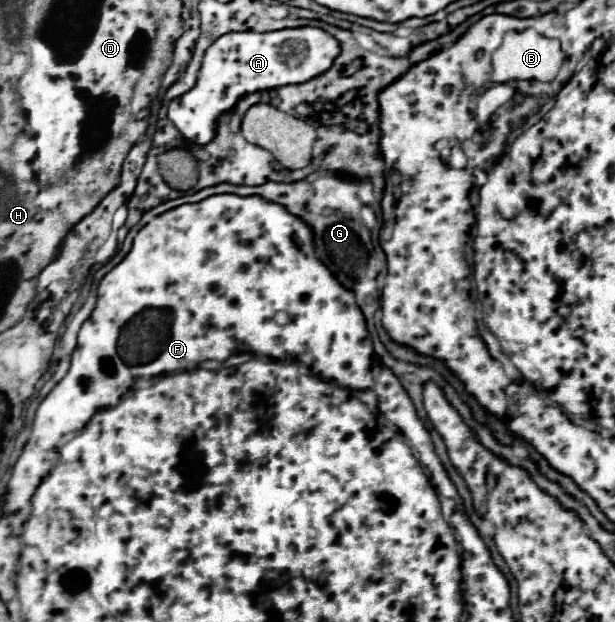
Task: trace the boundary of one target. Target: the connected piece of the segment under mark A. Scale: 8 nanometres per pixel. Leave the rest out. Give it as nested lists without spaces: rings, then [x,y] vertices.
[[[286,28],[276,32],[228,32],[220,36],[204,54],[198,82],[168,106],[168,118],[180,134],[204,146],[218,132],[218,118],[238,102],[238,98],[278,88],[286,84],[308,82],[334,64],[340,54],[340,42],[322,28]]]

